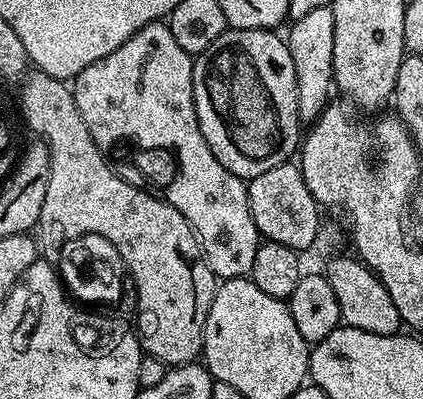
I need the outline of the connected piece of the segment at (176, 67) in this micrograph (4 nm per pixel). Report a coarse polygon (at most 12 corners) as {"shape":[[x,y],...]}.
{"shape":[[169,23],[72,81],[101,152],[134,151],[215,277],[249,277],[247,181],[208,150]]}

